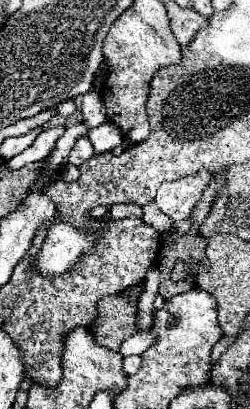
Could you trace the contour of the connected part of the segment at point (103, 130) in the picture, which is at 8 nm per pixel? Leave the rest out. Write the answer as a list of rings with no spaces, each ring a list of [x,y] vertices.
[[[105,121],[105,123],[101,123],[99,127],[93,127],[87,135],[89,135],[89,141],[91,141],[91,145],[93,145],[95,155],[113,151],[117,145],[123,143],[123,133],[121,133],[121,129],[119,129],[117,125],[113,125],[111,121]]]

